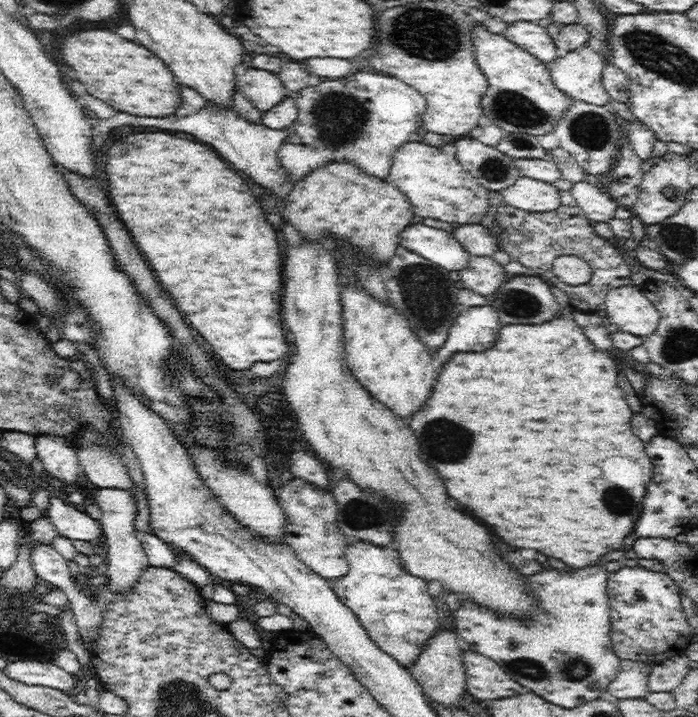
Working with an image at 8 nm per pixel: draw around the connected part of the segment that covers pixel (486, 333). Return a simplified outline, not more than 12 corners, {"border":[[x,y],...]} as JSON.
{"border":[[470,307],[457,316],[446,344],[460,350],[488,350],[498,340],[498,312]]}

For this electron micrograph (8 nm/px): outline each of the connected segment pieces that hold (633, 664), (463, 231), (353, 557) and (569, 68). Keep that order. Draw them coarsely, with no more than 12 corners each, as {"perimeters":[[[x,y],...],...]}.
{"perimeters":[[[622,659],[608,692],[644,699],[653,664]],[[480,223],[462,224],[452,233],[471,256],[499,250]],[[359,540],[330,588],[410,669],[439,629],[428,582]],[[586,44],[556,58],[550,76],[571,100],[611,101],[607,64]]]}

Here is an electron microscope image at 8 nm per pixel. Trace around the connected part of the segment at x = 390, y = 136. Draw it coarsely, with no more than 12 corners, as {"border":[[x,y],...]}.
{"border":[[356,72],[290,96],[288,182],[330,161],[387,178],[426,100]]}

